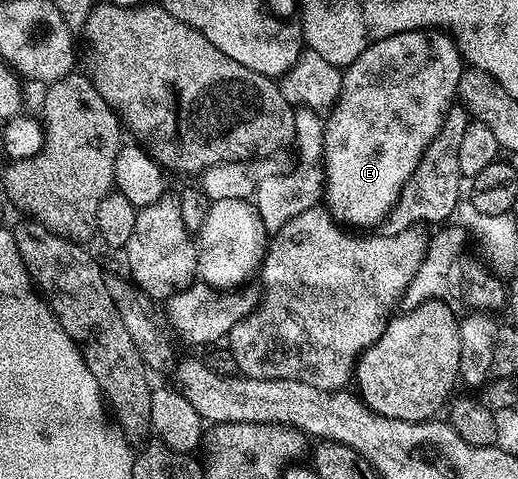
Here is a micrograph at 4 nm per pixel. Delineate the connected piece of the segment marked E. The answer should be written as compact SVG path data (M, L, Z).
M437 29L384 37L384 41L370 44L355 63L345 68L338 100L325 116L323 133L324 206L335 223L346 229L374 229L377 223L386 223L425 151L440 133L446 114L455 106L463 70L464 60L453 39Z

